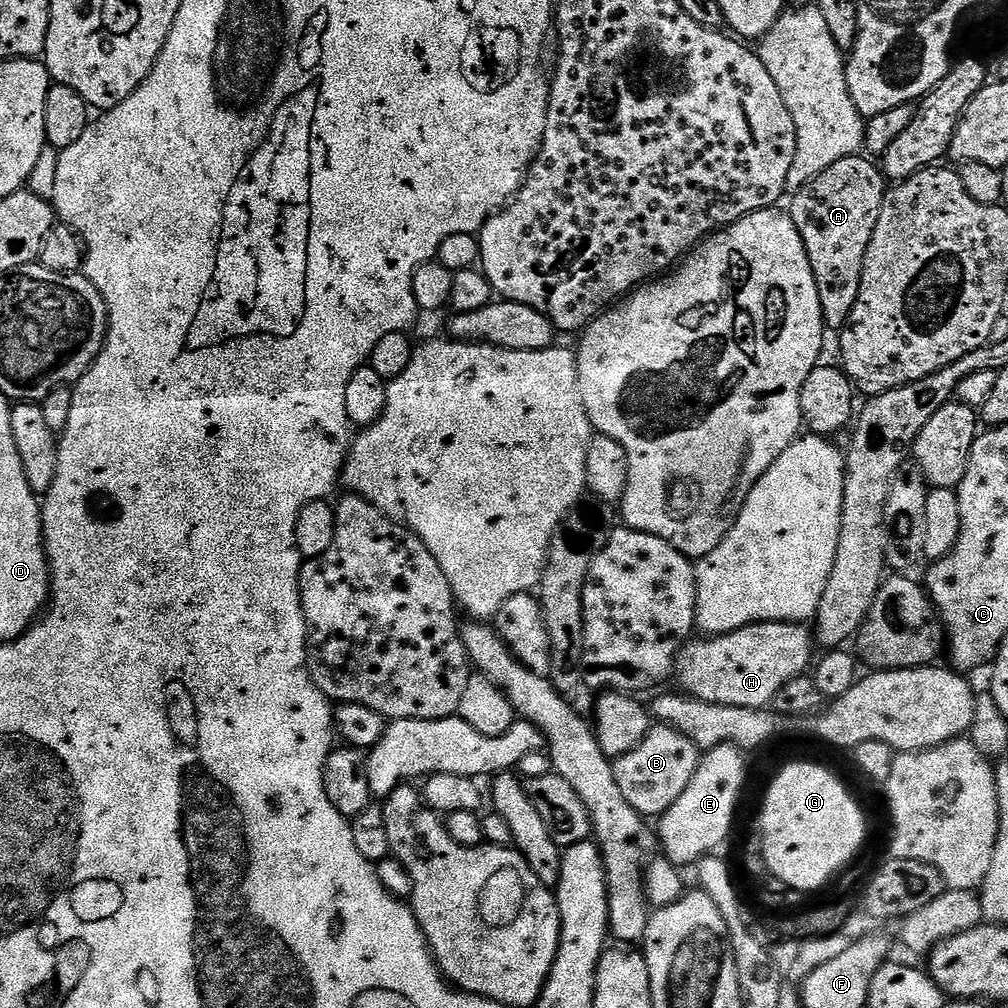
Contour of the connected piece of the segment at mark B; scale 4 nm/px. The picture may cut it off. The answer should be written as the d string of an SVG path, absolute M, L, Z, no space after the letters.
M660 722L648 731L638 746L634 746L634 750L612 760L614 782L618 782L618 790L622 790L626 802L630 802L641 816L659 818L678 802L678 798L682 798L682 790L690 786L690 778L694 778L698 770L701 755L701 748L686 734L667 722Z

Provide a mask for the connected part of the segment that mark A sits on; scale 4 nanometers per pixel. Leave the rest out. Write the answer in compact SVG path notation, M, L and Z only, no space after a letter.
M857 154L834 162L791 197L790 215L812 263L824 322L829 329L843 328L854 310L854 302L858 302L862 266L872 231L882 214L885 191L886 177L881 165L867 155Z

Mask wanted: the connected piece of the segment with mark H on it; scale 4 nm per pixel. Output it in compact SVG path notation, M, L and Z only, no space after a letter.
M766 620L721 636L693 639L681 648L678 657L678 676L680 672L680 684L684 687L681 689L702 702L767 709L778 690L790 678L805 675L813 663L814 636L804 628L807 627L800 622Z

